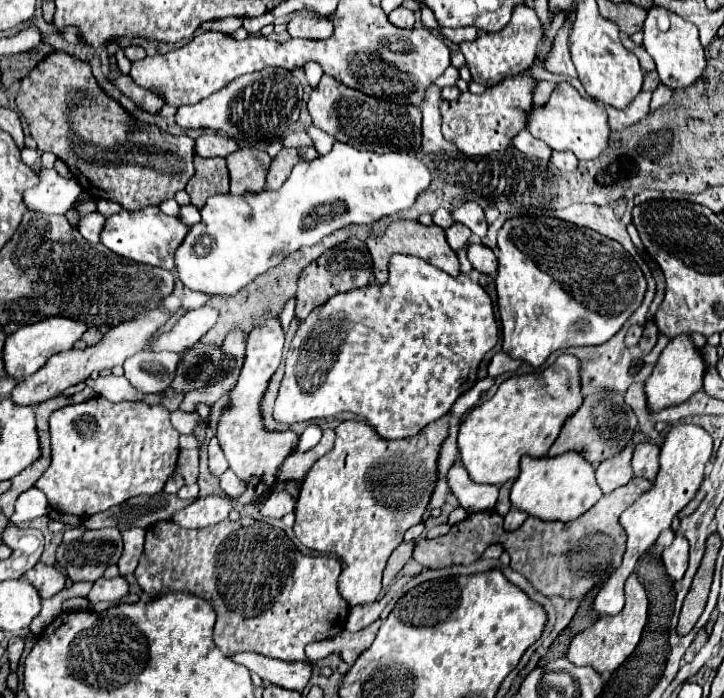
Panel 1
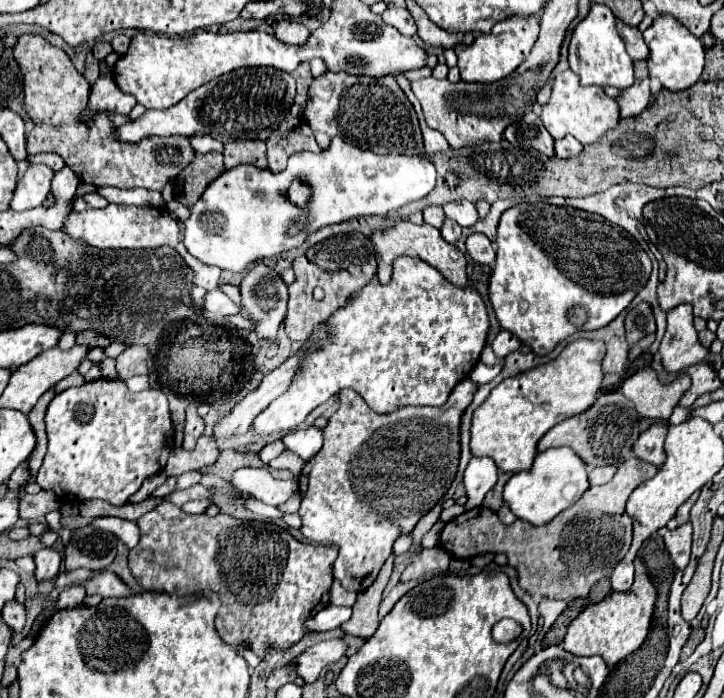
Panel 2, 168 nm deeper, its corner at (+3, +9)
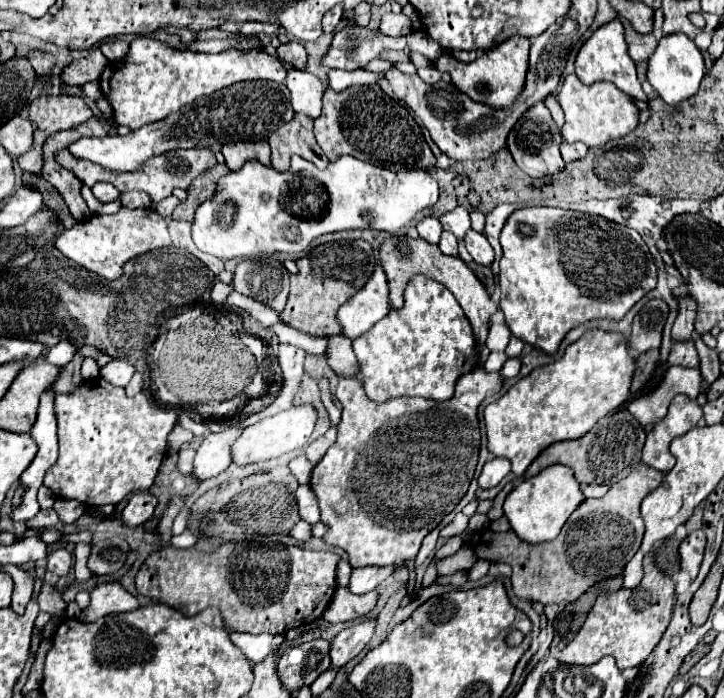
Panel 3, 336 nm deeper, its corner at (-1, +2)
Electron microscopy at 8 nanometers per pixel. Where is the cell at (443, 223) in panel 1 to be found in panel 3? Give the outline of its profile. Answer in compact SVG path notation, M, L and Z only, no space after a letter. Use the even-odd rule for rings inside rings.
M426 215L418 225L416 225L418 233L422 239L426 239L428 243L438 243L440 241L440 233L442 233L442 223L438 217L434 215Z

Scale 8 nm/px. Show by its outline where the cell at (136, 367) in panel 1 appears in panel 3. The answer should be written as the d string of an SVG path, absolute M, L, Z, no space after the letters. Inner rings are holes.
M112 359L110 363L106 363L102 369L100 369L100 375L112 383L112 385L118 385L118 387L126 387L132 379L132 375L136 373L136 367L128 361L120 361L120 359Z

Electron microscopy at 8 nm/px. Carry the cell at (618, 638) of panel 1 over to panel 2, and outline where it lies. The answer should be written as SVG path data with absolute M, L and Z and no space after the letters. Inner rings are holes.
M636 566L636 580L628 592L610 592L604 600L586 606L568 626L562 640L562 648L576 656L602 656L608 666L620 662L628 654L636 652L648 632L654 614L654 602L658 598L658 588L648 576L644 566Z

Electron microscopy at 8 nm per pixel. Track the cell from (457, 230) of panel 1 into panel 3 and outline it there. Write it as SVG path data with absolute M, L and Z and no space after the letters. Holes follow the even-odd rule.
M444 231L444 233L442 233L442 239L440 239L438 247L440 247L442 253L446 253L446 255L458 255L458 239L456 239L450 231Z

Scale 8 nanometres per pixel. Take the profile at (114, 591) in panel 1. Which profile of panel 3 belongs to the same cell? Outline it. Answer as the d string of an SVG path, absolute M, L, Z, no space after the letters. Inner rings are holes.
M104 583L90 591L90 605L82 611L82 621L96 621L108 613L122 613L138 609L138 601L120 583Z

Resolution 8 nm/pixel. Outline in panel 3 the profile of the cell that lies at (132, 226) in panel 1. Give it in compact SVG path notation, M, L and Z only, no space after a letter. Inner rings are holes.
M122 207L114 215L92 215L86 221L76 223L74 227L62 231L54 241L54 245L72 261L82 265L84 269L98 273L106 279L120 277L122 265L138 257L146 251L154 251L160 247L172 245L170 233L168 233L168 223L164 217L160 217L154 209L126 209Z

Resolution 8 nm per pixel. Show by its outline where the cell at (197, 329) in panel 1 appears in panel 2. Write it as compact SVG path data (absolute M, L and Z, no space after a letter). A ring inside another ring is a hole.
M220 288L216 290L210 290L206 294L206 302L204 302L204 312L208 318L216 318L216 320L222 320L226 316L232 316L232 314L242 314L244 308L234 304Z

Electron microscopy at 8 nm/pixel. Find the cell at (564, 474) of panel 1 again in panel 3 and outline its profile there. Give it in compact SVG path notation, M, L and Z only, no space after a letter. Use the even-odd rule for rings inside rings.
M550 465L542 469L538 475L520 481L506 497L504 501L504 515L508 517L512 529L516 535L526 543L544 543L552 541L570 513L578 509L578 505L584 501L584 495L580 491L580 483L576 481L576 475L566 465Z

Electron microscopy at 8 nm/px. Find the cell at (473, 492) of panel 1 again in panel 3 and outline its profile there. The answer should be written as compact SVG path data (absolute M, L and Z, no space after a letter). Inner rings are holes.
M488 459L482 467L480 477L478 477L478 485L480 485L480 489L492 489L508 473L510 473L510 461L506 461L506 459Z

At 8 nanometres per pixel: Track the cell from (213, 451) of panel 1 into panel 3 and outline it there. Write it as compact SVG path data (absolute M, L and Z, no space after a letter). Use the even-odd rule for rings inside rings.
M192 447L182 449L178 453L178 469L180 469L180 473L184 473L184 475L192 473L192 469L194 469L194 455L196 455L196 449L192 449Z

